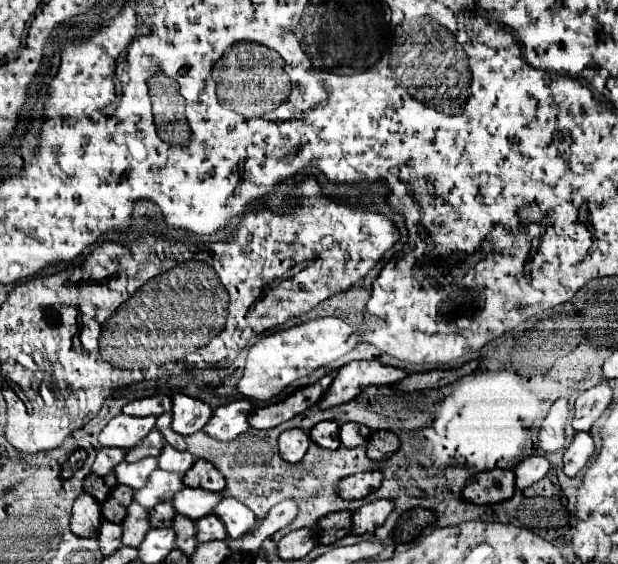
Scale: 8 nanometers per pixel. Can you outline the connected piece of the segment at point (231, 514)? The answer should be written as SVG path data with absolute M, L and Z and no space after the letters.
M231 496L223 498L217 504L217 508L215 508L213 514L223 520L229 538L241 538L257 522L255 514L245 504L241 504L239 500L235 500Z

